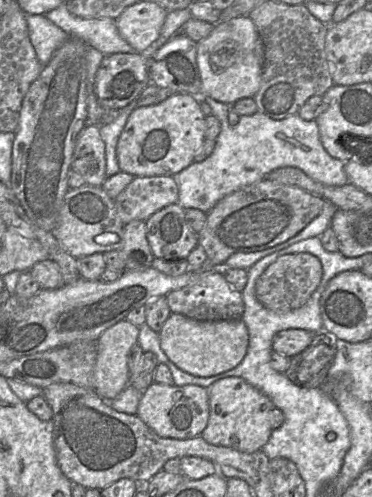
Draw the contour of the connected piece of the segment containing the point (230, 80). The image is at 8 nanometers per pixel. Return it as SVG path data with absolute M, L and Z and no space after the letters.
M248 16L218 21L209 35L197 42L196 61L202 83L202 96L210 96L217 101L232 105L239 99L253 98L259 90L264 64L263 42L255 24Z

